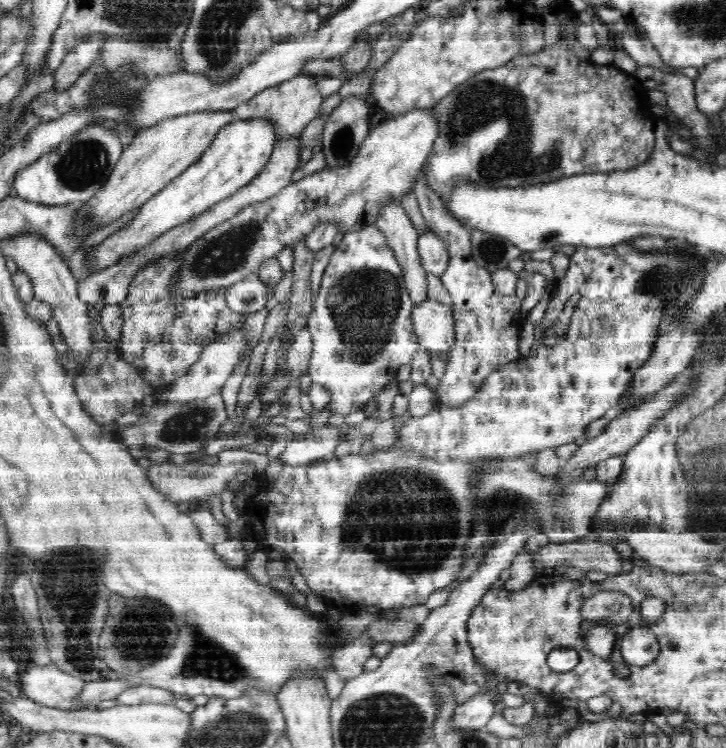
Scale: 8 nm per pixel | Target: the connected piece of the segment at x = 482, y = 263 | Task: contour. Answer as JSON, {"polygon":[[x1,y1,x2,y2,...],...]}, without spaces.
{"polygon":[[471,231,471,253,478,267,492,273,499,268,508,268,508,262,516,260,522,251,500,235]]}

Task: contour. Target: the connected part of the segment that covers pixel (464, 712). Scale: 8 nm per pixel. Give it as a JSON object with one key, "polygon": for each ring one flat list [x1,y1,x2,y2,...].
{"polygon":[[488,692,478,693,455,708,450,725,452,729,482,729,496,712]]}

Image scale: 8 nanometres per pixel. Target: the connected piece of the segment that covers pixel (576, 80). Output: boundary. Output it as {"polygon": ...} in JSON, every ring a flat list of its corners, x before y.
{"polygon":[[564,42,544,46,532,54,517,55,504,66,496,69,482,70,474,74,468,81,458,85,447,97,441,98,429,111,437,120,437,138,431,153,425,160,421,172,426,184,434,193,448,197,459,185,476,185,482,189,528,188,554,182,561,177,574,177,578,174,612,173,618,170,635,169,650,158,655,148,654,121,650,113,650,105,646,97,646,89,634,74,628,74,613,64,598,65,590,59,578,59]]}

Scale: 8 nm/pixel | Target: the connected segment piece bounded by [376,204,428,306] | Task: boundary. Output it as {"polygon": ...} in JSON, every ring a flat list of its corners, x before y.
{"polygon":[[388,204,380,210,376,227,384,233,388,246,398,259,411,301,416,304,428,298,427,270,418,254,418,237,402,204]]}

